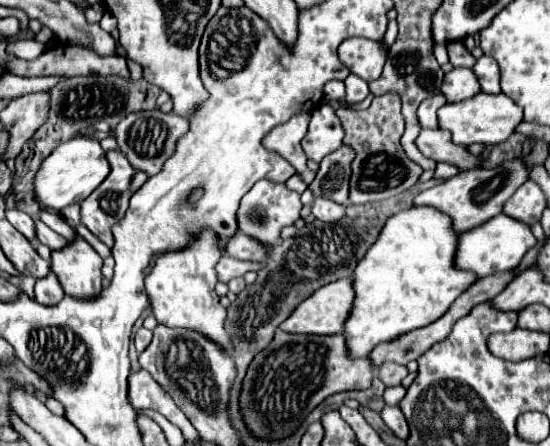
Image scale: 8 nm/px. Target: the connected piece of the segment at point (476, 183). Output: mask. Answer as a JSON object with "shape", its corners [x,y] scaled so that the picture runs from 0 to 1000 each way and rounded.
{"shape":[[[945,357],[913,365],[909,374],[902,374],[902,388],[898,388],[898,379],[840,383],[840,388],[811,401],[804,415],[793,415],[793,419],[775,424],[764,437],[756,437],[753,460],[756,464],[789,464],[789,469],[796,469],[804,478],[815,478],[815,487],[822,491],[822,513],[829,522],[844,522],[844,518],[855,518],[862,509],[873,509],[887,491],[913,478],[913,464],[916,464],[920,446],[956,401],[960,401],[960,383],[956,383],[956,374],[953,374],[953,365]]]}

